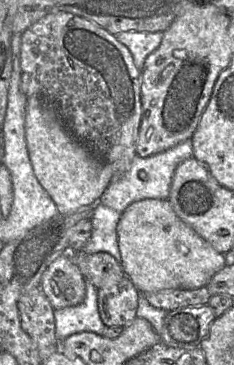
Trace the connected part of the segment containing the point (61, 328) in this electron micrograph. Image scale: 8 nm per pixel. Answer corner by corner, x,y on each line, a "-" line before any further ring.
86,280
84,301
76,306
55,309
54,319
58,341
84,331
102,335
105,324
98,310
98,289

